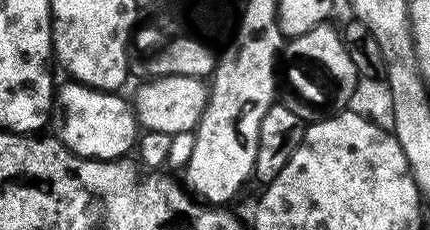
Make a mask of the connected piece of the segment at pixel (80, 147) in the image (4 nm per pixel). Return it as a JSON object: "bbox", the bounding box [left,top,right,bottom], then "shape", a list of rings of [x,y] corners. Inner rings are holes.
{"bbox":[48,81,138,160],"shape":[[[67,81],[55,93],[48,124],[51,132],[67,149],[86,159],[114,160],[125,157],[134,144],[134,128],[138,123],[133,105],[121,93],[102,92],[77,81]]]}

